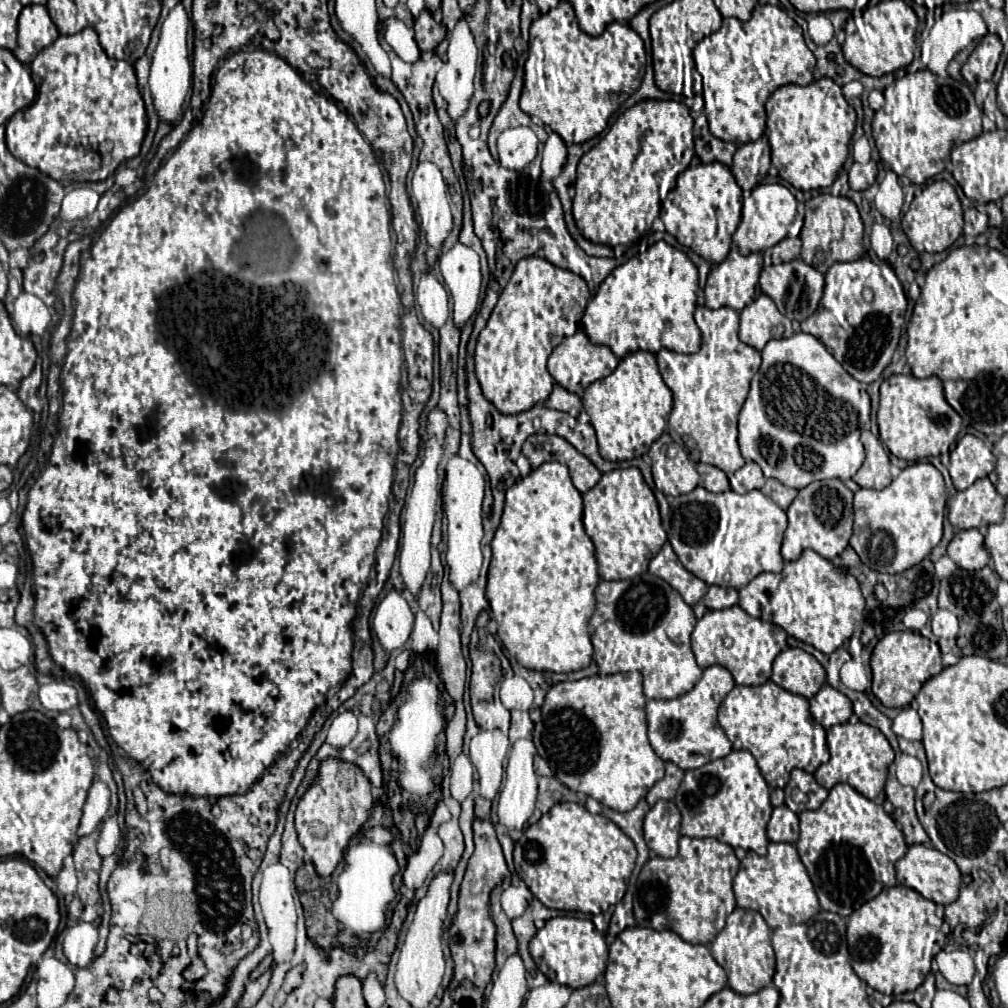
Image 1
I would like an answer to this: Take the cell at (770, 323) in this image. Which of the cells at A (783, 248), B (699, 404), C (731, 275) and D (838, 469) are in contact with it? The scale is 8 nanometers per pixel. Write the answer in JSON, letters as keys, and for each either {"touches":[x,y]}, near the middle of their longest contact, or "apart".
{"A":"apart","B":{"touches":[741,340]},"C":{"touches":[750,303]},"D":{"touches":[779,339]}}

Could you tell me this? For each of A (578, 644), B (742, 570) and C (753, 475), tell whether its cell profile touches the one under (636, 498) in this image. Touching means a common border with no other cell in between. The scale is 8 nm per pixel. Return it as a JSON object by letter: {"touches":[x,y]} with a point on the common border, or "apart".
{"A":{"touches":[589,537]},"B":{"touches":[666,535]},"C":"apart"}

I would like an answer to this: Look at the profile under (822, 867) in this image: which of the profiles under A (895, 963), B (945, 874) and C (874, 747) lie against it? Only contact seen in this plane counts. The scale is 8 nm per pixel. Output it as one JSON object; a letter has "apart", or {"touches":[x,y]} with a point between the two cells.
{"A":{"touches":[870,899]},"B":{"touches":[895,865]},"C":{"touches":[854,789]}}

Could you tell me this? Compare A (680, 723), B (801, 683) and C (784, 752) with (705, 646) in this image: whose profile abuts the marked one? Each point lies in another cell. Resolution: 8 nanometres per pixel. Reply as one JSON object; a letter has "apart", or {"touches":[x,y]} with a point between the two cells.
{"A":{"touches":[727,671]},"B":{"touches":[773,661]},"C":{"touches":[753,685]}}

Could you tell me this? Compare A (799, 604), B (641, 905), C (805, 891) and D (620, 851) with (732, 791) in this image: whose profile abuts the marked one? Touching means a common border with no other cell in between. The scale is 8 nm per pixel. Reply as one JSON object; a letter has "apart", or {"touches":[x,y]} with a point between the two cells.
{"A":"apart","B":{"touches":[709,837]},"C":{"touches":[758,853]},"D":"apart"}

